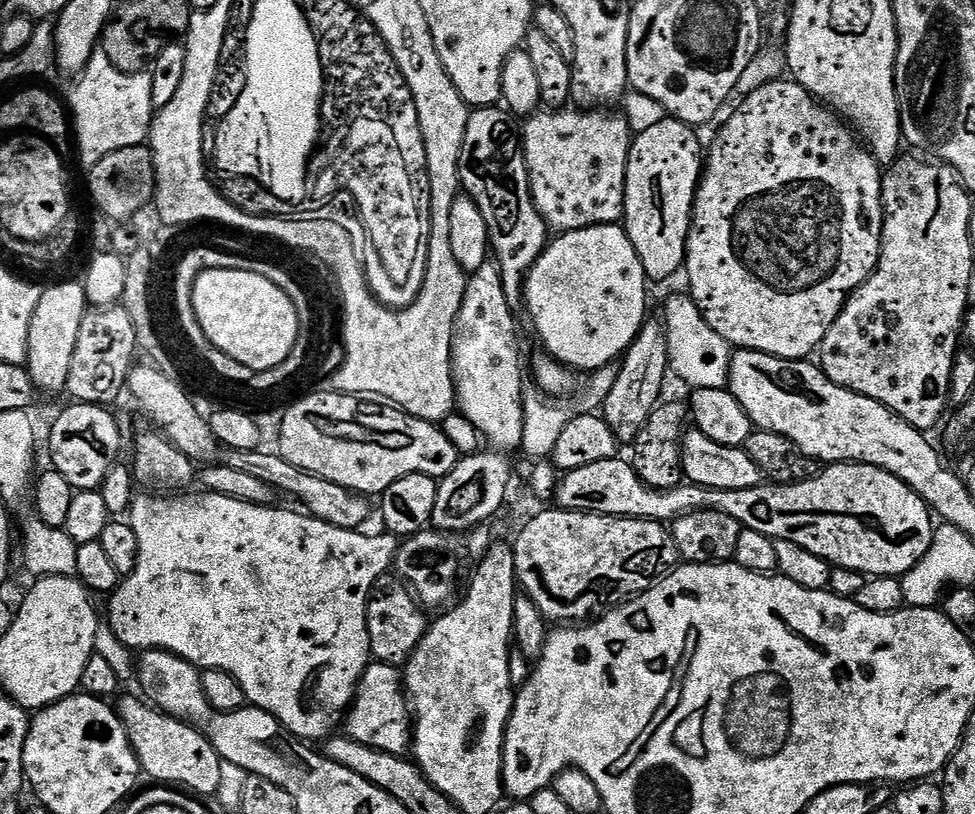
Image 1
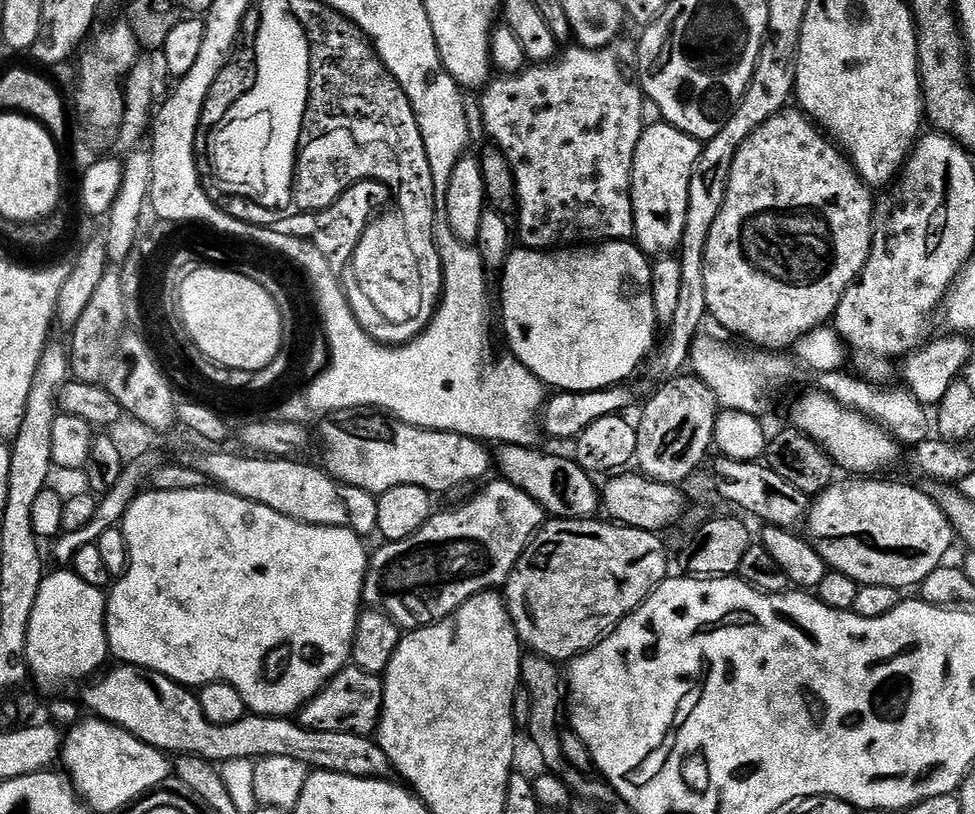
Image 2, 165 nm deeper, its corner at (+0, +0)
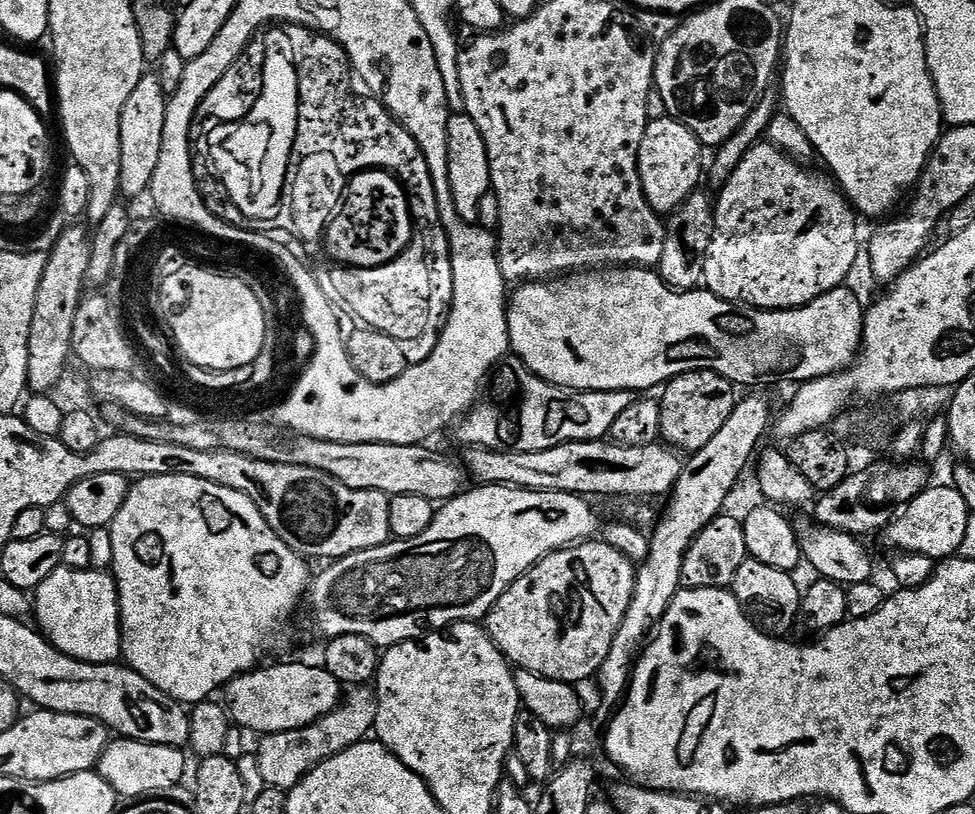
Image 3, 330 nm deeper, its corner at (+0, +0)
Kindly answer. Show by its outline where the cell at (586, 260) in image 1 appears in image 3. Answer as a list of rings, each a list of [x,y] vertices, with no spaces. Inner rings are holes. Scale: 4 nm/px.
[[[609,266],[599,270],[577,270],[571,274],[561,275],[559,278],[549,278],[546,280],[534,280],[531,282],[524,282],[519,285],[520,288],[516,293],[511,293],[508,300],[508,342],[511,351],[515,354],[520,361],[528,367],[529,370],[534,373],[535,376],[540,376],[544,380],[549,380],[552,384],[556,384],[560,388],[571,388],[574,392],[631,392],[633,394],[644,394],[647,388],[659,389],[661,386],[668,383],[676,376],[681,376],[687,372],[713,372],[718,374],[722,378],[731,380],[733,384],[737,386],[743,386],[743,384],[764,384],[767,380],[796,380],[795,382],[807,382],[809,380],[817,380],[823,376],[829,376],[835,372],[842,372],[845,368],[851,365],[852,361],[856,359],[861,347],[862,337],[864,334],[864,314],[866,311],[865,305],[860,305],[860,300],[854,293],[848,289],[848,286],[841,286],[830,290],[826,294],[822,294],[814,302],[810,302],[806,306],[801,308],[778,308],[775,310],[765,310],[762,308],[750,308],[743,304],[734,304],[731,300],[723,300],[714,295],[714,293],[707,290],[693,290],[691,292],[676,292],[665,280],[660,277],[659,271],[650,268],[633,268],[631,266]]]

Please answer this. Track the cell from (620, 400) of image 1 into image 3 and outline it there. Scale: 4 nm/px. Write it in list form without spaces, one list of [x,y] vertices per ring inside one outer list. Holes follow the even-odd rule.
[[[703,190],[691,192],[686,202],[682,202],[682,206],[678,206],[667,217],[658,271],[660,277],[676,292],[691,292],[701,287],[704,278],[704,255],[710,250],[715,219],[713,197],[708,197]]]

